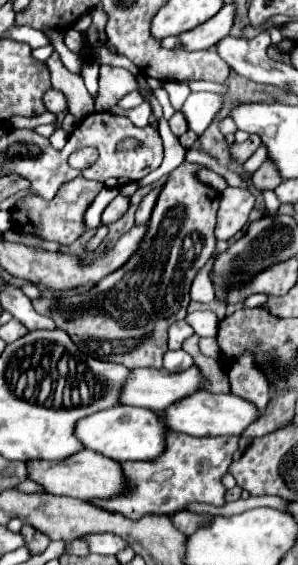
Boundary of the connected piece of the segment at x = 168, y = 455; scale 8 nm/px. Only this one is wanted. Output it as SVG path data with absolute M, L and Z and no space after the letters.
M170 431L166 435L164 453L152 461L126 461L120 463L128 489L120 497L108 501L90 501L96 507L112 513L140 519L144 515L174 515L188 503L200 501L210 505L224 505L224 485L220 477L232 463L232 453L238 449L238 437L188 437L184 433Z

